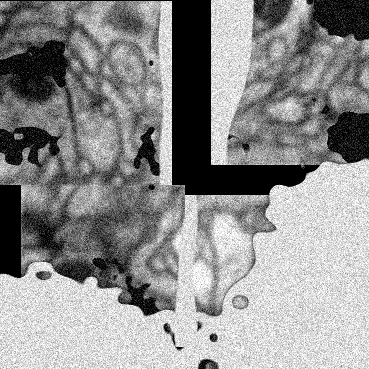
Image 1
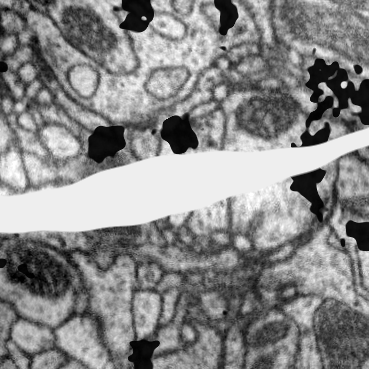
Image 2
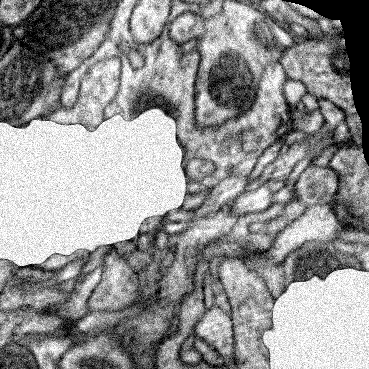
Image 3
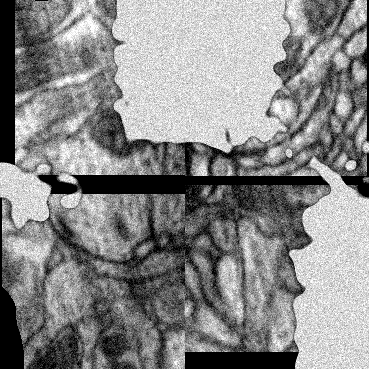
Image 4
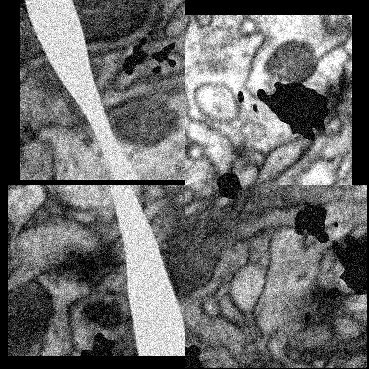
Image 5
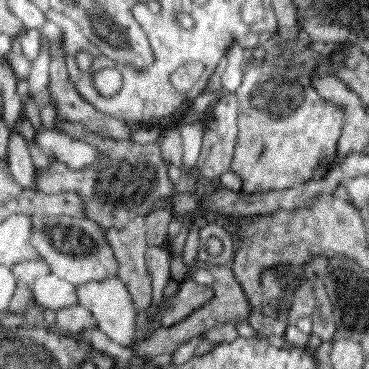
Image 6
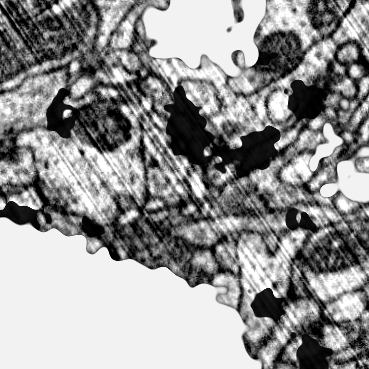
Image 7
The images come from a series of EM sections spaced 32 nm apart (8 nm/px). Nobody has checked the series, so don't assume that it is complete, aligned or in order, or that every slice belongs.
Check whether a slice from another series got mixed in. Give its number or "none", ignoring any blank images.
none

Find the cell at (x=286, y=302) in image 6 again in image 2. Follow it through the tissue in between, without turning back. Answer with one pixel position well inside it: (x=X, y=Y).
(x=271, y=345)

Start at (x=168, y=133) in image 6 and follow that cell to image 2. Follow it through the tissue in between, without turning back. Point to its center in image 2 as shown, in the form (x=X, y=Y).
(x=144, y=141)

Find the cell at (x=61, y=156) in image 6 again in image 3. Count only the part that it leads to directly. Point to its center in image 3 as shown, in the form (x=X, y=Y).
(x=260, y=200)

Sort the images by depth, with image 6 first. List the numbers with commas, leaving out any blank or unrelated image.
6, 4, 2, 7, 5, 1, 3

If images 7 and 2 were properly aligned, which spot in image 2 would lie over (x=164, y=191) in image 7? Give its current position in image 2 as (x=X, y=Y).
(x=210, y=221)

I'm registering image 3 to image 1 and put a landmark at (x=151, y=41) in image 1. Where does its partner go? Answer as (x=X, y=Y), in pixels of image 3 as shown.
(x=187, y=121)

